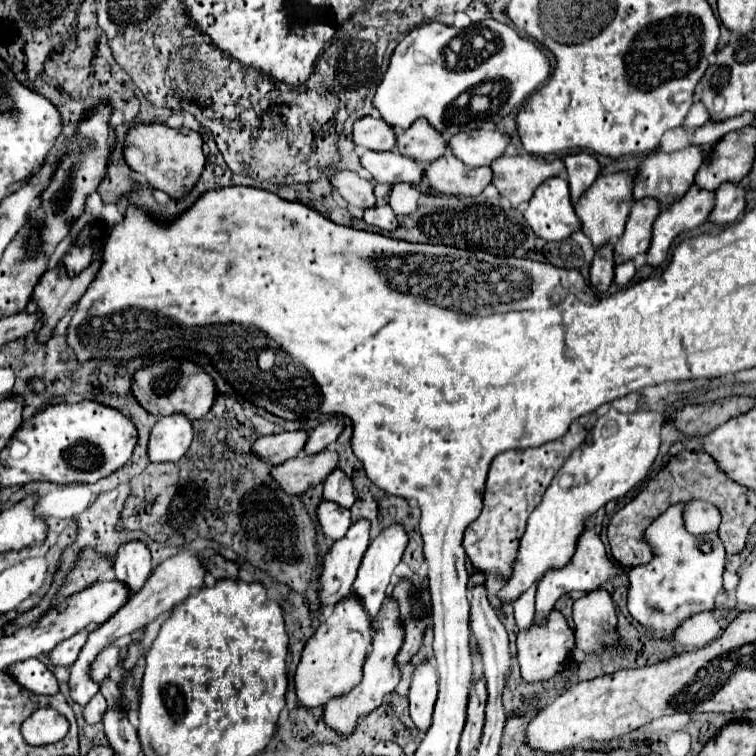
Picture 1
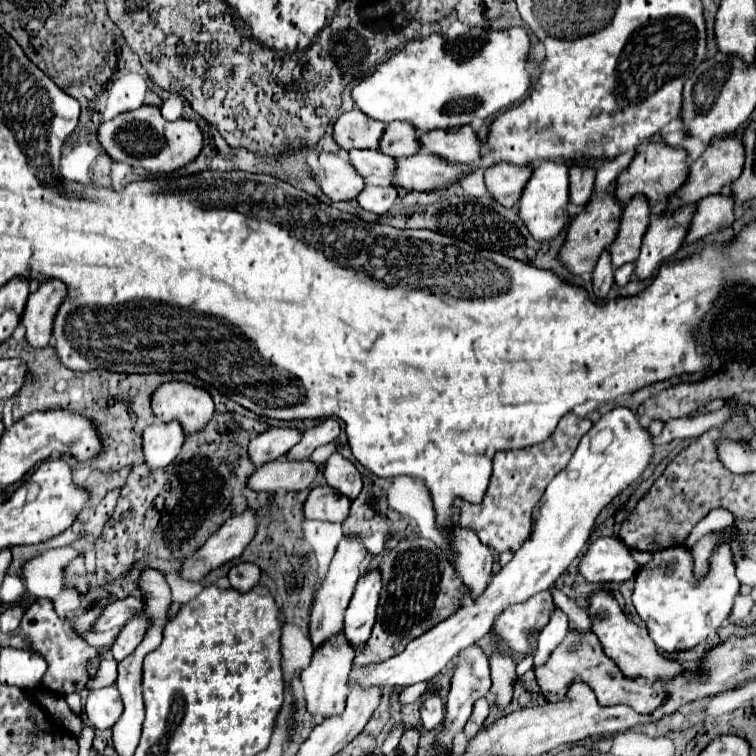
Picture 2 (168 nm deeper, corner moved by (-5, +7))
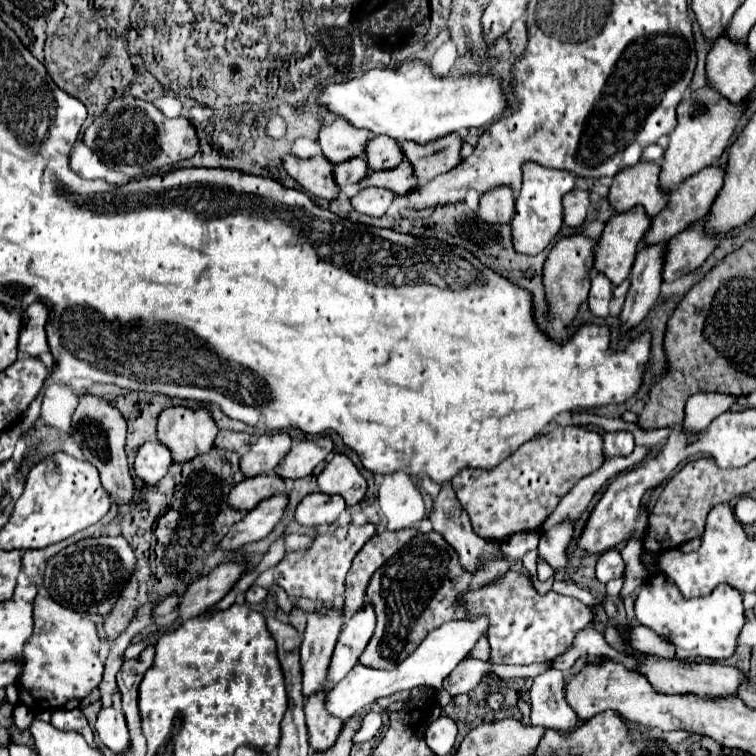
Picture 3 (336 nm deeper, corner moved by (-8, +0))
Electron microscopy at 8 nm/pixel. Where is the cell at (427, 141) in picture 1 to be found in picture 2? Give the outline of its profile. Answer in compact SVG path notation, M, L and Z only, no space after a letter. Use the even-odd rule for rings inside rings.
M392 121L384 129L384 135L380 139L380 153L400 159L400 157L410 157L418 153L418 139L414 133L412 125L406 125L406 121Z

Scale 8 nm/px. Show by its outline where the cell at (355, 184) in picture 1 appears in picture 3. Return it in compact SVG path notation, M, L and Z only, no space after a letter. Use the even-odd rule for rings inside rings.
M285 154L283 168L291 178L295 178L305 190L309 190L317 198L333 200L341 190L333 180L333 164L329 164L325 156L313 156L309 160L303 160L293 154Z

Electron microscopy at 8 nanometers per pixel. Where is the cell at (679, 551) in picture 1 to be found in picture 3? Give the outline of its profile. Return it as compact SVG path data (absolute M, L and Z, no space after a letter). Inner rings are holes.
M655 570L645 580L643 588L635 598L635 616L643 626L649 626L655 634L675 646L675 656L679 660L723 660L735 652L737 634L745 624L745 608L741 600L741 592L737 588L729 588L727 584L717 586L707 598L685 600L673 580L665 576L661 570Z

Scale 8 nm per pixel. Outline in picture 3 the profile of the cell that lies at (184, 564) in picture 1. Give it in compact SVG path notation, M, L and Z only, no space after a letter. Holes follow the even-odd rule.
M285 494L261 500L261 504L257 508L247 512L247 516L243 520L235 522L229 528L229 532L219 542L221 550L237 552L245 544L263 540L275 528L275 524L283 518L285 506L287 506L287 496Z

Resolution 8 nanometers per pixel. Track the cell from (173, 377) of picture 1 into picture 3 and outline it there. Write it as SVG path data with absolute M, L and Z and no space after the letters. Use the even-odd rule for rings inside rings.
M165 408L157 418L157 438L163 442L175 462L191 460L213 448L219 428L207 408Z

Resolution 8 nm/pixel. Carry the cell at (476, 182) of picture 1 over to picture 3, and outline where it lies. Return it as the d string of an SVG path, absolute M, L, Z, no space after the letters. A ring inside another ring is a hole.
M401 162L397 168L393 170L383 170L383 172L369 172L367 178L361 182L363 186L379 186L379 188L387 188L395 194L405 194L409 192L409 188L417 188L419 180L417 176L413 176L413 166Z

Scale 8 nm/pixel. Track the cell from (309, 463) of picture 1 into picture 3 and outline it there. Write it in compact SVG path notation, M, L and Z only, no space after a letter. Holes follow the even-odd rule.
M259 474L255 478L245 478L239 482L231 494L229 494L229 506L241 512L253 510L263 498L275 496L275 494L285 494L287 492L287 482L285 478L277 474Z

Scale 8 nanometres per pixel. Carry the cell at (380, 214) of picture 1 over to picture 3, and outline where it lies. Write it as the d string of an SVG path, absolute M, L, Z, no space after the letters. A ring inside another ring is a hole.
M365 188L357 196L351 198L351 204L361 214L381 218L387 212L393 198L395 198L395 194L385 188Z

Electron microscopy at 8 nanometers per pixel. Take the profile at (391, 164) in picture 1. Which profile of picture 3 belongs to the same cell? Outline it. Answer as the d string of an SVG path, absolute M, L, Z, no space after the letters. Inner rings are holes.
M353 158L337 164L333 174L337 184L351 198L361 189L361 180L369 174L369 164L365 164L365 158Z

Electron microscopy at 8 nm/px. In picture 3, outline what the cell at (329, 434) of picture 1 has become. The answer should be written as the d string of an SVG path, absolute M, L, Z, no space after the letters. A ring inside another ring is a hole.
M329 436L319 440L305 440L291 448L291 452L281 460L277 466L277 474L281 478L297 480L303 476L309 476L313 468L325 460L325 456L333 450L333 440Z

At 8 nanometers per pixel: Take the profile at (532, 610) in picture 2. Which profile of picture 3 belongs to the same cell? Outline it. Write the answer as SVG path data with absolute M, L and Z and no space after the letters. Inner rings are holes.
M507 572L495 584L485 588L467 592L463 596L463 604L469 608L469 618L485 612L491 618L491 626L487 632L491 646L491 664L535 664L535 662L551 662L555 656L563 654L575 634L591 624L591 610L575 598L561 596L557 592L539 594L529 576Z

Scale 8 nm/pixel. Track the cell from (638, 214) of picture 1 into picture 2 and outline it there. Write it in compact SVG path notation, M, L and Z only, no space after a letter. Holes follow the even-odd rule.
M634 195L622 209L618 235L610 245L610 257L614 269L622 267L624 263L634 263L638 259L642 237L648 229L648 221L650 221L650 209L646 197Z

